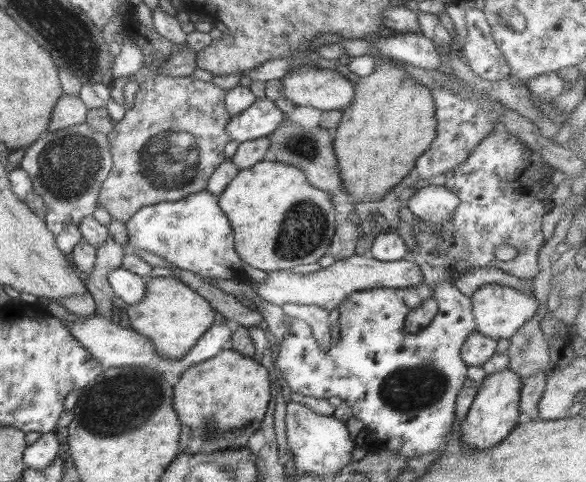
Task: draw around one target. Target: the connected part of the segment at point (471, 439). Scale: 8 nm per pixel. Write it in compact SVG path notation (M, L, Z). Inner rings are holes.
M509 367L485 375L479 382L479 389L466 412L465 419L460 426L461 440L464 447L481 451L493 447L503 441L517 424L517 417L521 416L518 410L522 379Z

